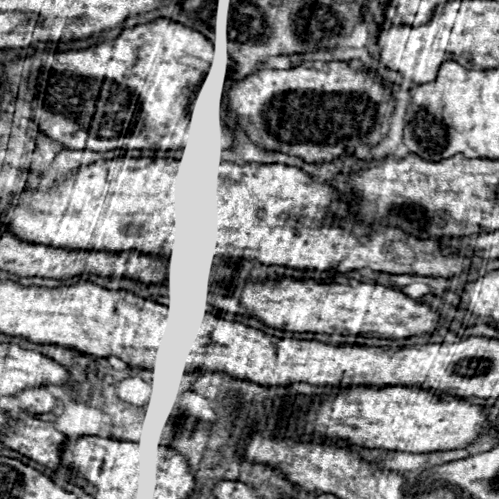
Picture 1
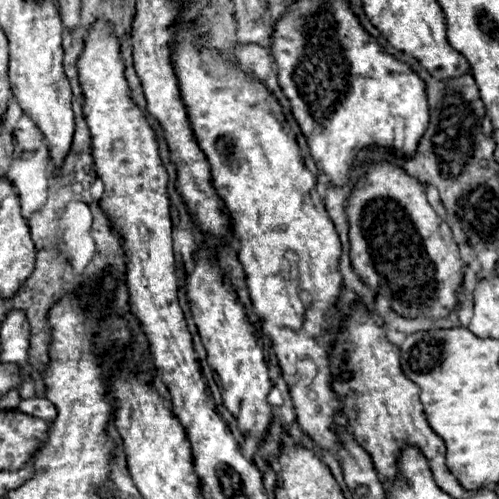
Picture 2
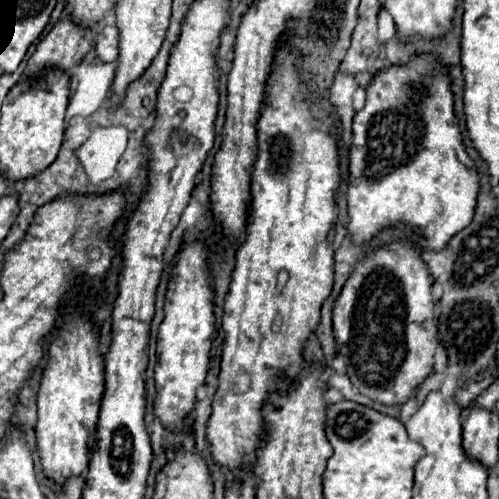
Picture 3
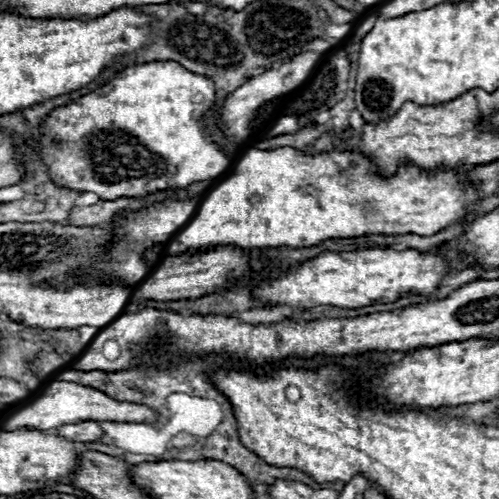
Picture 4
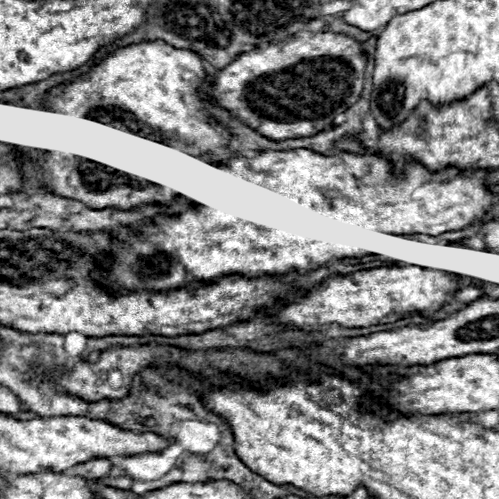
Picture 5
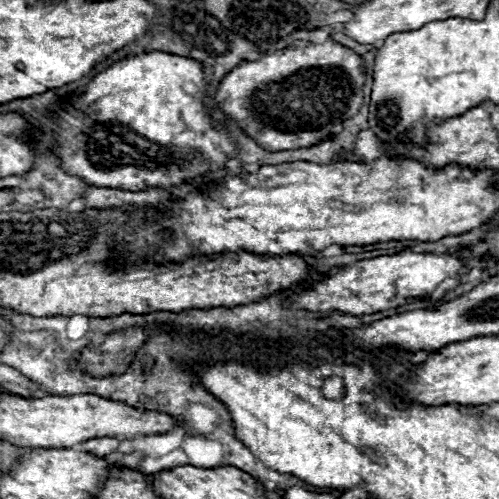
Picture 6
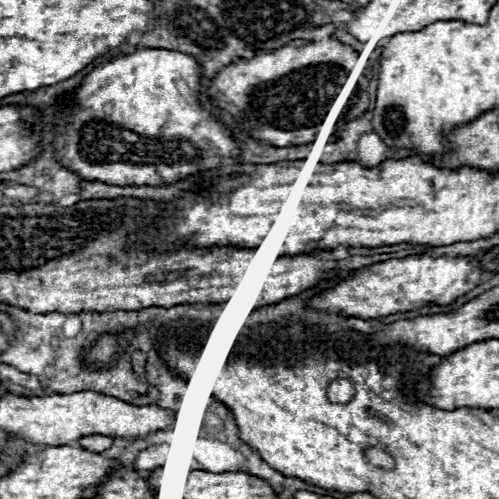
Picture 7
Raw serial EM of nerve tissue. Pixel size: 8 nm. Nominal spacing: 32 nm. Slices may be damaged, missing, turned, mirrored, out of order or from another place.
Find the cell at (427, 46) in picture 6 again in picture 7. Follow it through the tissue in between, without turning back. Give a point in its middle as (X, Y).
(430, 79)

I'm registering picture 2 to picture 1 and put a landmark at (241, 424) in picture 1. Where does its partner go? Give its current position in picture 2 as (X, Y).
(83, 303)

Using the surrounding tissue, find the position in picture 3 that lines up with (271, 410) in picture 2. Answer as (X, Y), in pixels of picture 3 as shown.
(192, 401)

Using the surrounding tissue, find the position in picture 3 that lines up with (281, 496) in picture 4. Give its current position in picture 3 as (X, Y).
(1, 210)

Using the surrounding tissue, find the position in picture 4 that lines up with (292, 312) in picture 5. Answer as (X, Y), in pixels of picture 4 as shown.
(285, 288)

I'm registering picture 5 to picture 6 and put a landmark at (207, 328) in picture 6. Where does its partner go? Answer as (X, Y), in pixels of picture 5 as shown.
(202, 351)

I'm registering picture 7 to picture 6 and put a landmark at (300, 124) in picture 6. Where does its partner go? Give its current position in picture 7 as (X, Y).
(297, 123)

